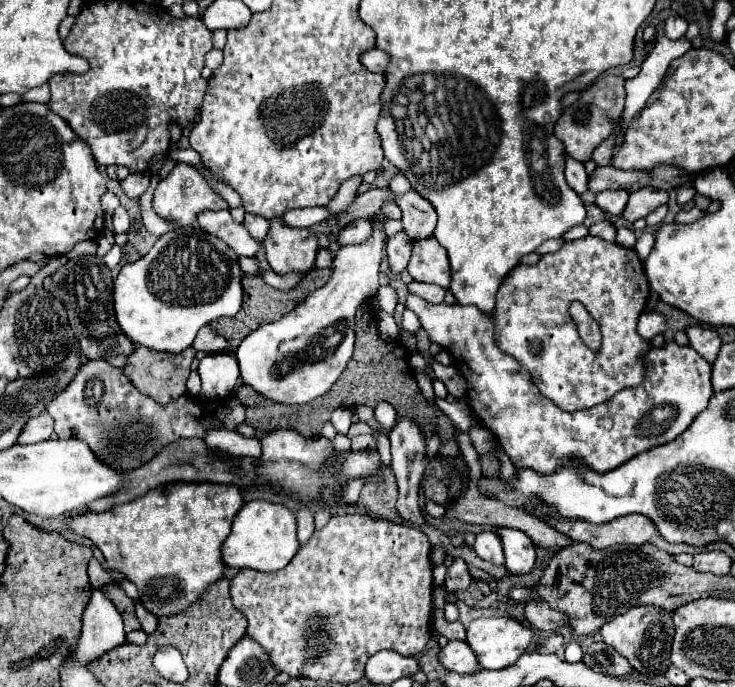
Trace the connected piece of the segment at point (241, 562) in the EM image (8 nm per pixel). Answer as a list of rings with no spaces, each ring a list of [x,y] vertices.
[[[269,501],[245,503],[233,519],[229,537],[223,543],[223,561],[227,567],[251,567],[257,571],[279,571],[297,553],[297,519],[285,505]]]

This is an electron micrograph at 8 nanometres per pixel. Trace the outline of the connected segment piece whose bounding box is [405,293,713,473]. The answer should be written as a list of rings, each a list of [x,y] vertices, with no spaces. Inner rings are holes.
[[[407,293],[405,307],[415,311],[421,327],[427,331],[431,343],[441,345],[445,351],[453,355],[455,367],[461,371],[461,375],[467,379],[467,397],[473,413],[481,419],[481,423],[497,437],[497,441],[507,451],[509,459],[515,465],[533,467],[535,471],[549,473],[555,471],[561,463],[569,463],[571,459],[581,459],[585,465],[593,467],[595,471],[611,471],[625,463],[627,459],[635,457],[641,451],[647,451],[651,447],[657,447],[661,443],[667,443],[681,435],[693,419],[707,407],[713,389],[711,389],[711,363],[705,361],[693,347],[681,347],[677,343],[667,343],[665,347],[657,349],[653,347],[649,355],[645,357],[647,363],[647,377],[645,383],[631,389],[621,389],[615,397],[609,401],[595,405],[591,409],[567,413],[561,411],[551,399],[539,393],[535,383],[531,381],[531,375],[509,355],[501,353],[499,347],[493,341],[493,317],[483,315],[477,307],[461,307],[461,305],[433,305],[423,299],[419,299],[413,293]]]

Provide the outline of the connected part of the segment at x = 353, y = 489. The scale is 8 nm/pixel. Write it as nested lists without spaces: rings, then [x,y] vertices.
[[[355,479],[355,481],[351,481],[351,483],[345,487],[345,491],[342,493],[342,503],[346,505],[353,505],[353,503],[359,499],[361,487],[363,487],[363,481],[361,481],[361,479]]]

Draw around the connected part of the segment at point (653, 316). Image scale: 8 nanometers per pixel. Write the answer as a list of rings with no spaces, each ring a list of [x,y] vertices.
[[[655,309],[649,313],[643,313],[639,319],[639,335],[643,335],[643,339],[653,339],[655,335],[663,335],[667,331],[667,319],[663,313],[657,313]]]

